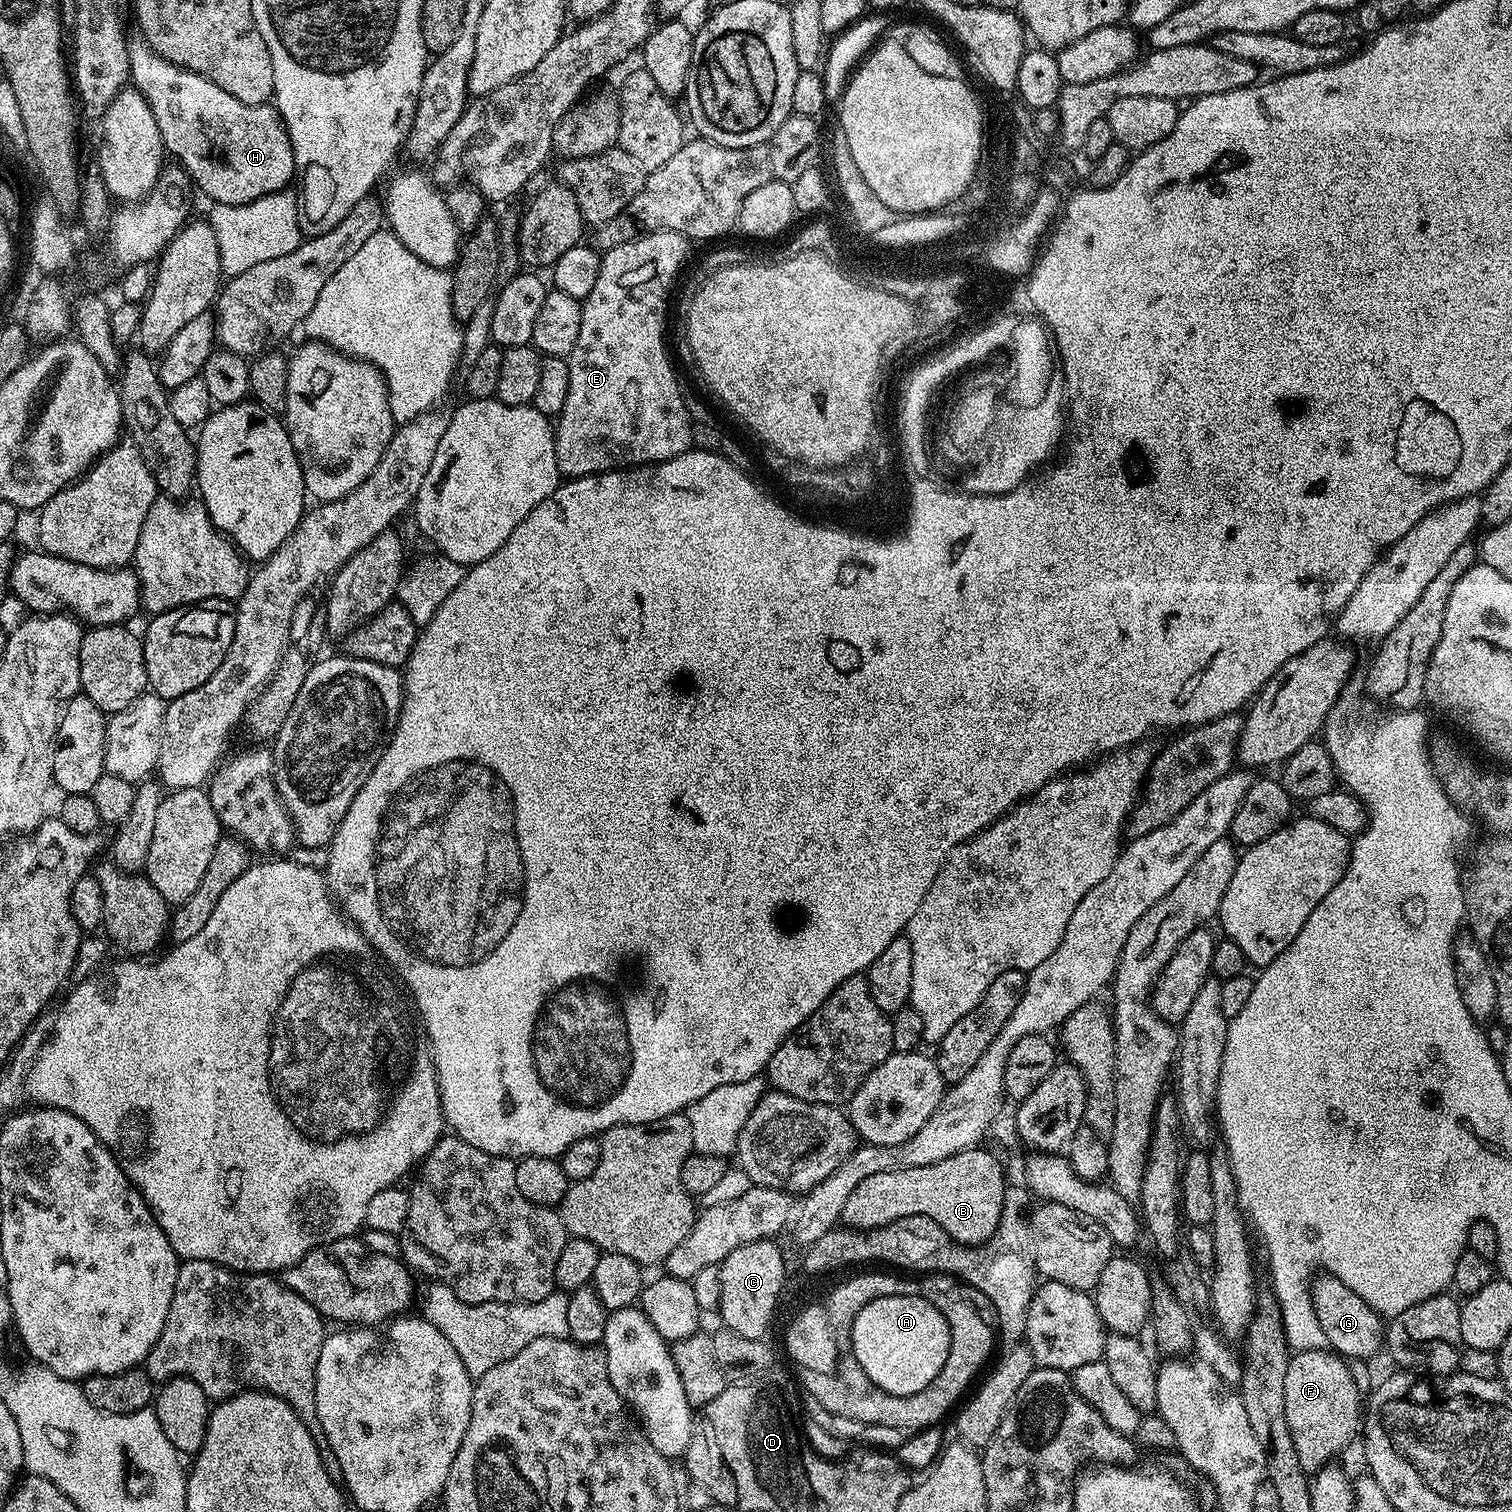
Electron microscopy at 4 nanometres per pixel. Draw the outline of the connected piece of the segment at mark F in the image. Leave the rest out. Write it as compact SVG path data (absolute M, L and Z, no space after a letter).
M1325 1349L1306 1350L1305 1352L1296 1352L1295 1355L1289 1359L1288 1369L1286 1370L1286 1422L1290 1426L1290 1434L1294 1438L1294 1450L1298 1452L1298 1462L1302 1464L1305 1472L1315 1474L1320 1471L1326 1464L1333 1463L1337 1459L1336 1455L1351 1442L1352 1439L1357 1439L1358 1429L1362 1424L1362 1391L1355 1385L1352 1377L1352 1370L1349 1363L1342 1359L1334 1352Z

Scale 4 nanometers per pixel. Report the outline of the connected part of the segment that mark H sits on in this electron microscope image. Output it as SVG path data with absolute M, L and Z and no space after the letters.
M143 38L128 41L128 74L131 87L146 98L154 114L154 122L158 122L158 134L162 134L165 153L171 159L172 156L176 159L173 161L183 168L195 187L197 184L209 196L209 201L217 204L249 204L260 196L285 191L291 180L293 183L292 143L280 113L271 103L238 102L238 98L234 98L234 94L226 94L222 86L214 86L214 82L179 68L177 64L166 62Z

